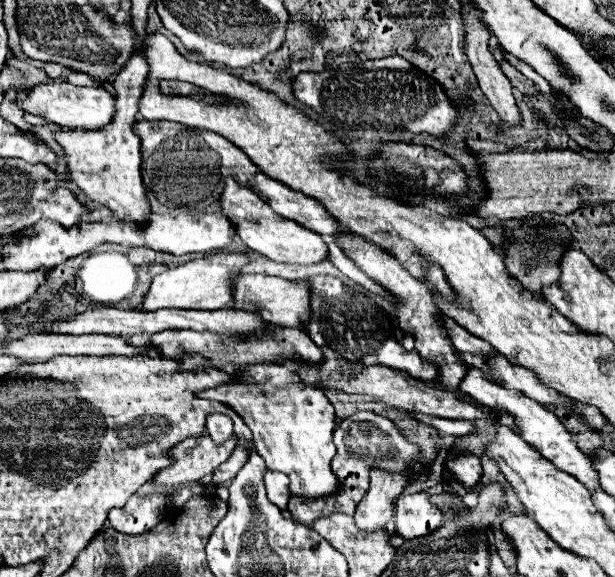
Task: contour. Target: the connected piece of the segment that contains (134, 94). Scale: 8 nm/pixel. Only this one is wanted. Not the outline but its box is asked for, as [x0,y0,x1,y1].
[54,53,150,223]

